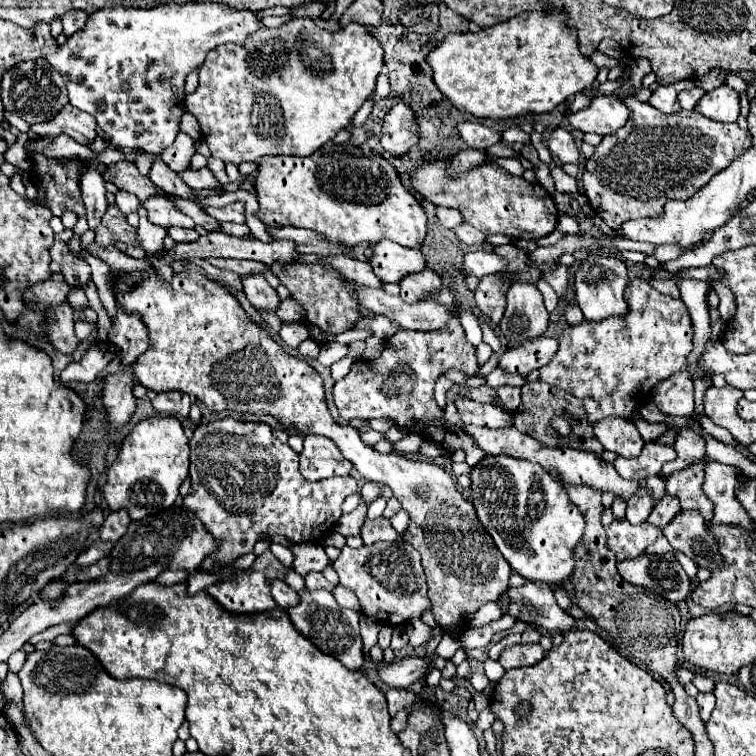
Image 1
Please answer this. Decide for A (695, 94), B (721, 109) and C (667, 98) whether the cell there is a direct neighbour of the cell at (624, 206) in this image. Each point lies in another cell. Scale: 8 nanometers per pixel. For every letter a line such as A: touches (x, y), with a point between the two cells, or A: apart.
A: touches (686, 109)
B: touches (712, 119)
C: touches (661, 110)

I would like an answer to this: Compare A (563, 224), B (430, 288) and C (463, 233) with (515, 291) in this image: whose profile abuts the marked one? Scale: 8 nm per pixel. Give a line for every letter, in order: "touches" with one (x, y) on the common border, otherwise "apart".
A: apart
B: apart
C: apart

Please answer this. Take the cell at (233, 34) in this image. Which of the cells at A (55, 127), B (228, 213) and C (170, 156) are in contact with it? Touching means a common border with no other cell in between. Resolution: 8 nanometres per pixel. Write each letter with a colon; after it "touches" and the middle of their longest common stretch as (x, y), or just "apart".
A: touches (85, 112)
B: apart
C: touches (170, 145)

